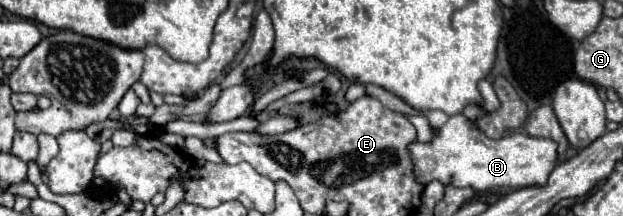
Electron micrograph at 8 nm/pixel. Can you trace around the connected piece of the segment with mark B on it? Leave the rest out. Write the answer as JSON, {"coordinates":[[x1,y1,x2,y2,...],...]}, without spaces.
{"coordinates":[[462,114,450,116,444,126,432,130,430,142,408,144,416,182,426,186,428,182,438,180,444,186,452,184,458,188,472,188,476,192,540,186,540,182,548,178,548,170,552,170,552,166,558,162,556,148,556,142,548,138,532,138,518,132,500,140,492,140]]}

